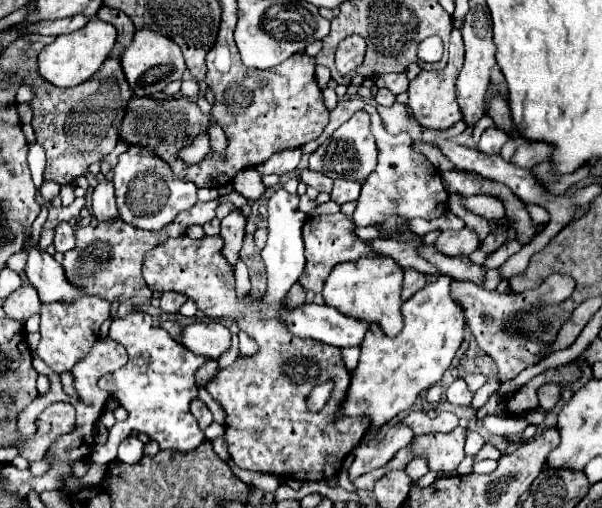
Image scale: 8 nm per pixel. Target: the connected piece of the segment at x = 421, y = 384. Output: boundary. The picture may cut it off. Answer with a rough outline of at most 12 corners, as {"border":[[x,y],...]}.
{"border":[[450,276],[370,324],[336,418],[374,434],[448,370],[464,340]]}

